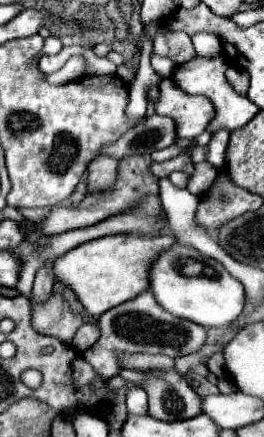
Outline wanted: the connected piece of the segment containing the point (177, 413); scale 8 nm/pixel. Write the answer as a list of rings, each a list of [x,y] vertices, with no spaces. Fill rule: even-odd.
[[[147,370],[139,386],[149,396],[149,414],[157,420],[187,420],[201,414],[201,398],[175,370]]]

